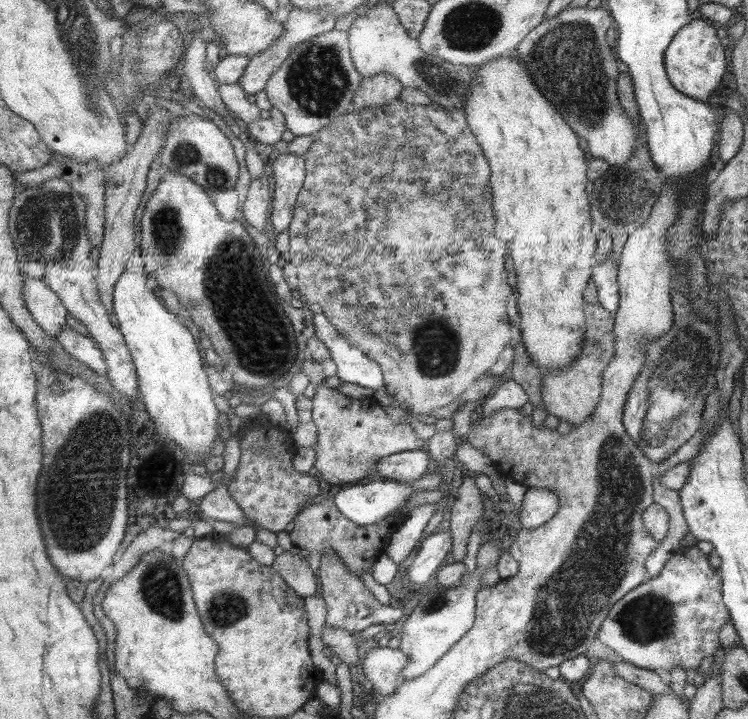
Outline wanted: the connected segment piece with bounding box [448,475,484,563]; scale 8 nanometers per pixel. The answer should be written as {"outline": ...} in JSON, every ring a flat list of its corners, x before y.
{"outline":[[475,476,462,480,454,493,454,500,449,503,450,525,448,531,452,537,451,555,453,562,461,562,466,554,467,538,473,531,473,525,483,517,483,503,480,490,475,486]]}

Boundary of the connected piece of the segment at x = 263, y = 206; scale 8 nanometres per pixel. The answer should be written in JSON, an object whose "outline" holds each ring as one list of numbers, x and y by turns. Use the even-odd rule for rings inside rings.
{"outline":[[264,174,249,183,246,198,241,205,244,219,257,232,265,228,266,219,270,218,269,182]]}

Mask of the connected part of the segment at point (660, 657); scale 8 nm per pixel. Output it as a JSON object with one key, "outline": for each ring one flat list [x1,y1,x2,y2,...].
{"outline":[[689,546,684,554,674,554,673,557,669,558,657,576,651,577,651,580,647,580,646,583,641,583,638,587,633,588,633,590,623,595,622,598,610,608,607,613,607,618,603,619,603,624,599,627,598,638,601,644,605,644,607,648,613,650,616,654,616,658,621,658,625,662,637,666,637,668,650,671,663,668,663,670,670,671,674,666,679,666,679,668,683,670,687,670,687,668,697,670,702,658,716,654,715,650,719,648,717,632,719,632,719,628,729,620,729,616,730,614,727,614,723,602,719,602,719,576,717,576,717,572,713,570,713,565,707,562,707,555,705,553,701,552,696,546]]}

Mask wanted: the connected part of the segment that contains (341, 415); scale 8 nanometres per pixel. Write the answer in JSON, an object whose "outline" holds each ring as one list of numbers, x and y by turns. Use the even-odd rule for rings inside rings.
{"outline":[[323,384,315,388,310,401,312,402,312,420,317,428,317,442,313,448,315,468,319,471,319,476,329,484,342,487,366,481,375,475,373,466,381,458,387,458,397,452,419,450,423,446,423,440,417,438,417,434,409,423,390,420,373,398,353,399]]}

